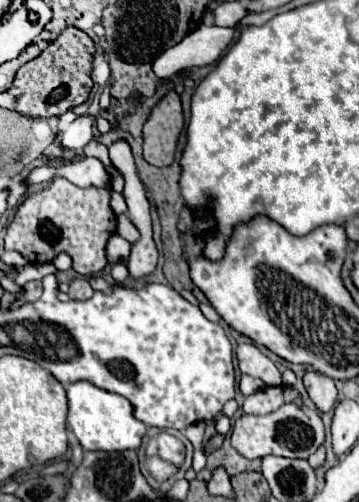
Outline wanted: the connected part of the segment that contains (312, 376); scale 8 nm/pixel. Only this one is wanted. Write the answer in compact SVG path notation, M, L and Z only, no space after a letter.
M306 370L304 386L308 390L310 400L318 406L320 412L328 412L334 408L336 398L338 398L338 390L336 390L336 384L330 376L324 376L316 370Z

